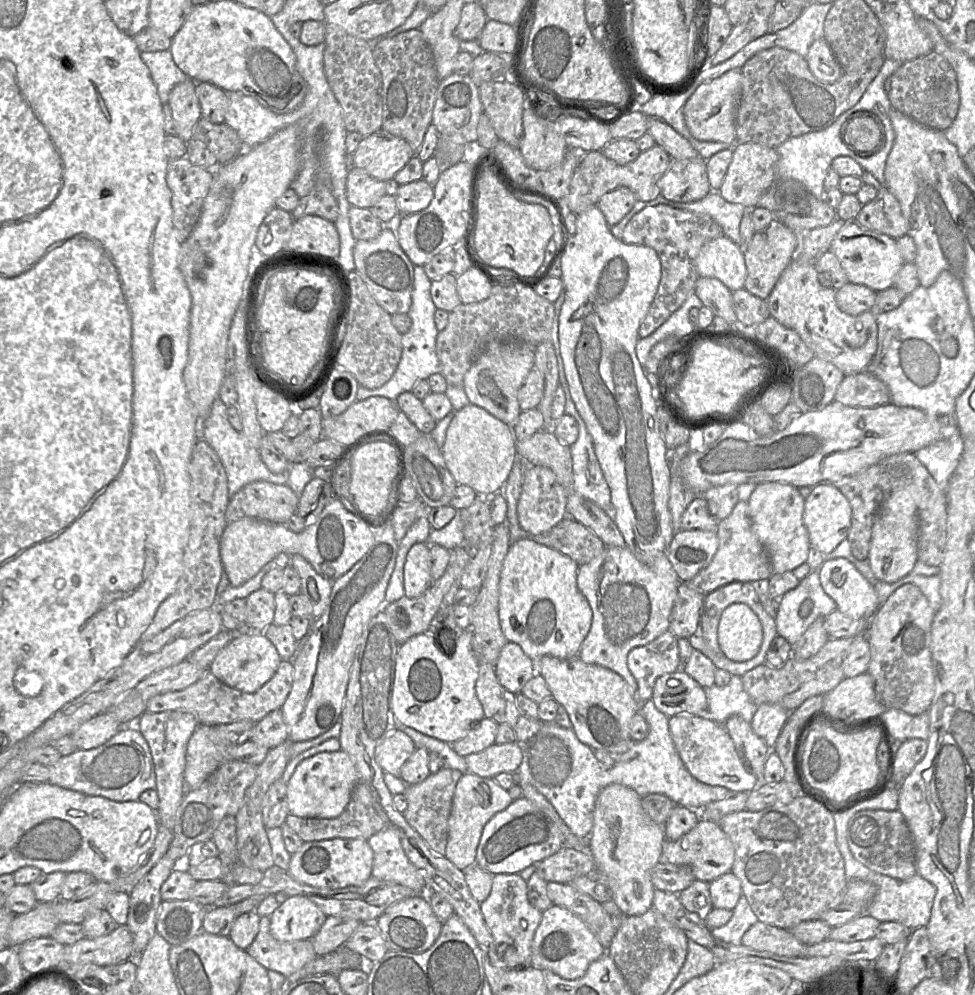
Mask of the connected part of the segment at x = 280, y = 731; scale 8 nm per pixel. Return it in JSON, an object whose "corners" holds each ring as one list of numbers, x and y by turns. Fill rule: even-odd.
{"corners":[[274,710,257,722,250,740,268,749,286,742,288,740,288,732,282,710]]}

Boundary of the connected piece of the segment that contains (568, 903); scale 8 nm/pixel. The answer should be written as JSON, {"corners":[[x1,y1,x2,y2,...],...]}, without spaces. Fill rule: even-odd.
{"corners":[[548,882,547,895,552,904,566,908,580,918,605,949,610,947,617,929,611,915,599,902,569,883]]}

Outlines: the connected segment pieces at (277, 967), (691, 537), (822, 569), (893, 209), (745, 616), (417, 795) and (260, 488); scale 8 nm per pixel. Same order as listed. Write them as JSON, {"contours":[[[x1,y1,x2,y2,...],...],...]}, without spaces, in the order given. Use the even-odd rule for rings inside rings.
{"contours":[[[266,916,260,918,259,932,246,951,267,970,285,977,292,976,317,957,311,940,276,940,270,931,270,918]],[[681,529,674,534,666,554,679,579,690,581,710,563,718,544,716,530]],[[847,559,825,560,818,568,823,590,836,603,837,610,854,619,866,619,867,628,879,603,873,586]],[[886,187,879,190,873,201,862,206,855,221,865,229,893,239,901,238,908,232,907,220,900,204]],[[732,603,720,616,717,639,727,658,744,662,758,653,762,643,762,626,749,606,744,603]],[[443,767,438,772,430,774,424,781,411,785,404,792,408,806,402,813,403,816,437,855,445,855,452,799,456,784,462,775,459,770]],[[264,480,250,482,230,496,225,520,227,523,244,517,285,523,297,512,299,497,287,484]]]}

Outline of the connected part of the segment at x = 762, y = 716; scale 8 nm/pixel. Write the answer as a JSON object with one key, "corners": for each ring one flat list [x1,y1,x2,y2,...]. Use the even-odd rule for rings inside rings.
{"corners":[[763,703,757,706,751,726,769,748,773,748,776,740,789,718,789,713,777,704]]}

